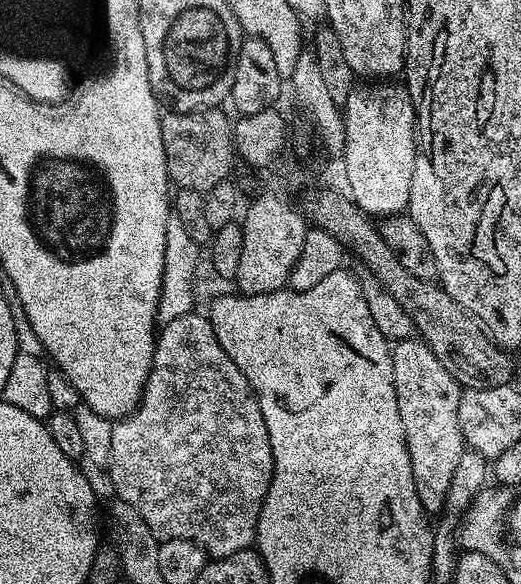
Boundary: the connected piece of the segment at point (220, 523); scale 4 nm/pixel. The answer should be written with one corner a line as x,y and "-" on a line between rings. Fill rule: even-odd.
191,311
188,315
180,315
180,319
172,319
161,326
154,343
154,358
142,399
133,413
113,422
112,449
108,464
110,481
114,484
117,500
128,503
140,511
144,523
160,539
167,537
183,537
189,541
199,542
211,558
222,558
235,555
242,549
249,549
255,544
258,535
258,516
262,510
264,499
268,495
270,480
274,474
272,459
272,443
268,443
268,427
264,427
264,411
260,411
260,403
240,367
232,363
228,351
220,347
220,339
216,339
216,331
212,327
209,316

